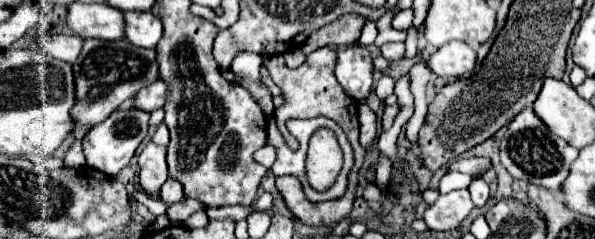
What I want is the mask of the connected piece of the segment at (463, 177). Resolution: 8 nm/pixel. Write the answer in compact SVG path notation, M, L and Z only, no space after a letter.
M448 172L440 182L440 194L448 194L450 190L456 190L456 188L468 188L470 182L476 178L480 178L480 176L470 176L470 174L462 174L462 172Z

